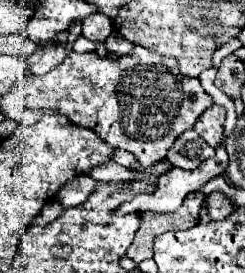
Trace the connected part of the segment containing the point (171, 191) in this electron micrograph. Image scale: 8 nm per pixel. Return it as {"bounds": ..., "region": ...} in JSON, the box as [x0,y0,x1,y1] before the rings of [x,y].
{"bounds":[118,146,228,214],"region":[[[224,146],[216,148],[216,154],[206,160],[200,168],[186,172],[180,168],[172,168],[164,176],[160,176],[158,186],[152,194],[138,194],[132,202],[126,202],[118,208],[118,214],[130,214],[130,212],[174,212],[188,194],[200,192],[200,188],[216,178],[226,174],[226,164],[228,164],[228,154]]]}

